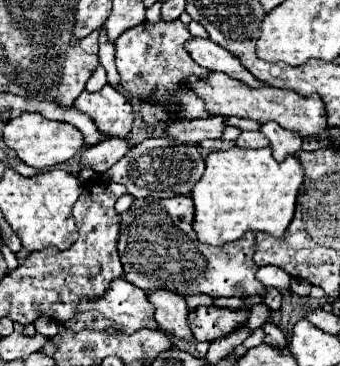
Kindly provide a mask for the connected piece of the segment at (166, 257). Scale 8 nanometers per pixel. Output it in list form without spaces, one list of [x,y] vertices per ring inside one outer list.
[[[189,195],[153,201],[135,199],[133,205],[121,213],[119,257],[123,263],[123,277],[147,293],[165,289],[171,293],[211,295],[211,297],[265,297],[265,285],[257,281],[257,265],[253,263],[255,235],[237,239],[225,247],[203,245],[195,231],[195,205]]]

